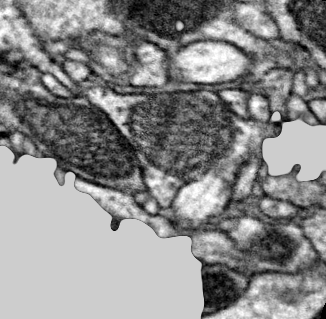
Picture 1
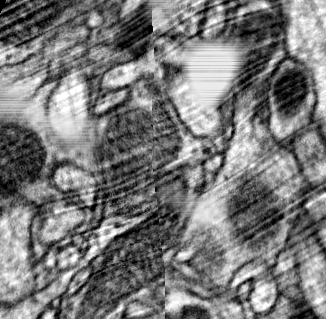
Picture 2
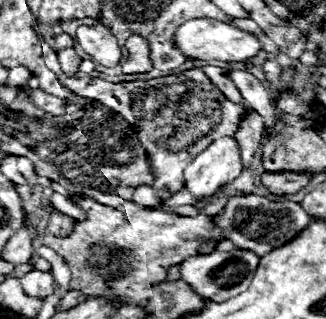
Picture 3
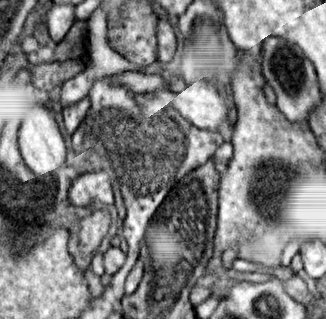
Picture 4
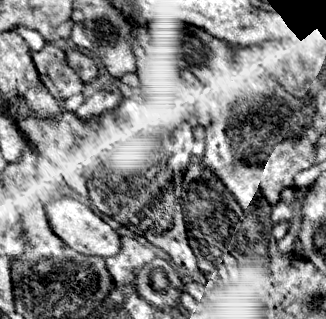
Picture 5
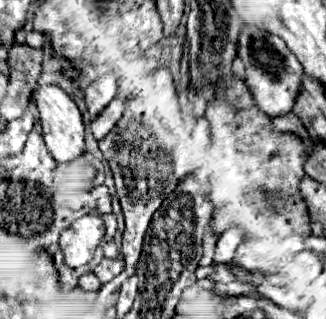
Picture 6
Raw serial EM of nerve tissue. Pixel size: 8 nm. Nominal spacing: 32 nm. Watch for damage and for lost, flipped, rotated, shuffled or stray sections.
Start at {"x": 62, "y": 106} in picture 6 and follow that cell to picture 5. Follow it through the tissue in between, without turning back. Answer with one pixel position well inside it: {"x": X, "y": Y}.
{"x": 80, "y": 226}

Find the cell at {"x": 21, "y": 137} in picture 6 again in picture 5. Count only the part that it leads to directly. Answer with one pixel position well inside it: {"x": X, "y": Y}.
{"x": 7, "y": 238}

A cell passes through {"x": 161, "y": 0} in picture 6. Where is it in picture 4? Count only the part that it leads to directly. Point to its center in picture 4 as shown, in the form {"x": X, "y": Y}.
{"x": 167, "y": 45}

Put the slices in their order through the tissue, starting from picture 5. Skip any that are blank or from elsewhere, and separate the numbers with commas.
5, 1, 4, 2, 3, 6

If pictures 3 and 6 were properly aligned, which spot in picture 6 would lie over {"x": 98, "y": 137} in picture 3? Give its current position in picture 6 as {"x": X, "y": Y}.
{"x": 174, "y": 227}

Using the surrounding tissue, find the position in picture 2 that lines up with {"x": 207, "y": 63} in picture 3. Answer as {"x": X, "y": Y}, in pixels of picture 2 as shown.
{"x": 91, "y": 112}

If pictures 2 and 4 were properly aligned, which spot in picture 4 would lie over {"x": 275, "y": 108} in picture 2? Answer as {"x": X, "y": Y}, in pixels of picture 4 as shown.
{"x": 279, "y": 85}

